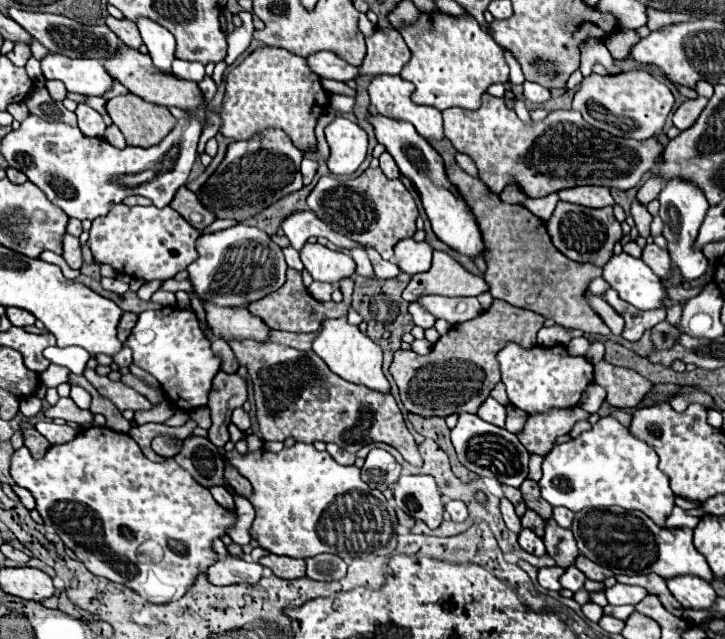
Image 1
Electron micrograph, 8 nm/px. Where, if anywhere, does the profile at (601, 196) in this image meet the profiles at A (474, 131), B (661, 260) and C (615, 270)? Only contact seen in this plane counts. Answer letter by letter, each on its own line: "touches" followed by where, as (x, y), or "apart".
A: touches (584, 184)
B: apart
C: apart

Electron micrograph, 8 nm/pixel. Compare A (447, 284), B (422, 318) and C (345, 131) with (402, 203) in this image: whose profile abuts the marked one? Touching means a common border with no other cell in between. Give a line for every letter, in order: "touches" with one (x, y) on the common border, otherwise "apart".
A: apart
B: apart
C: touches (341, 176)

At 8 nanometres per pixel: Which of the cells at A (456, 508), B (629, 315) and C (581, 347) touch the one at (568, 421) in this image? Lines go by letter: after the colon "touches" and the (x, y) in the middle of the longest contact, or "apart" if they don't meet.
A: apart
B: apart
C: apart

